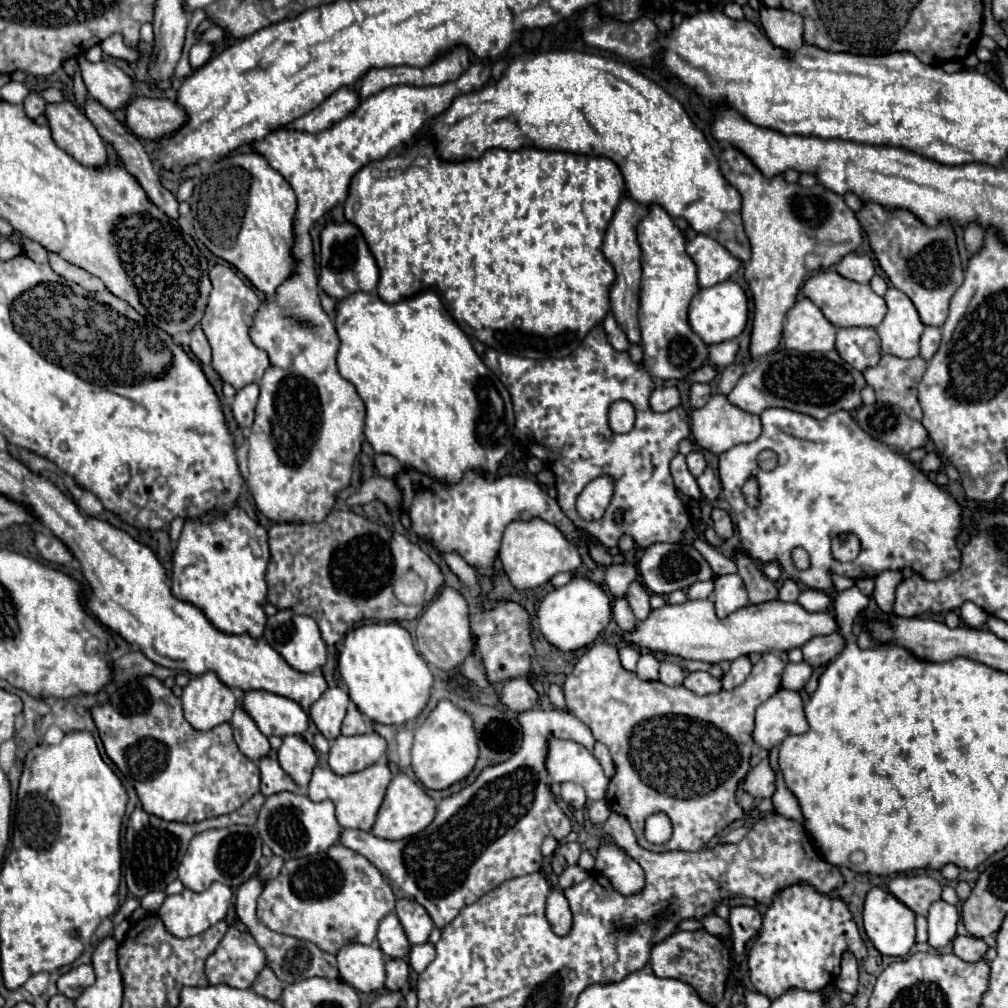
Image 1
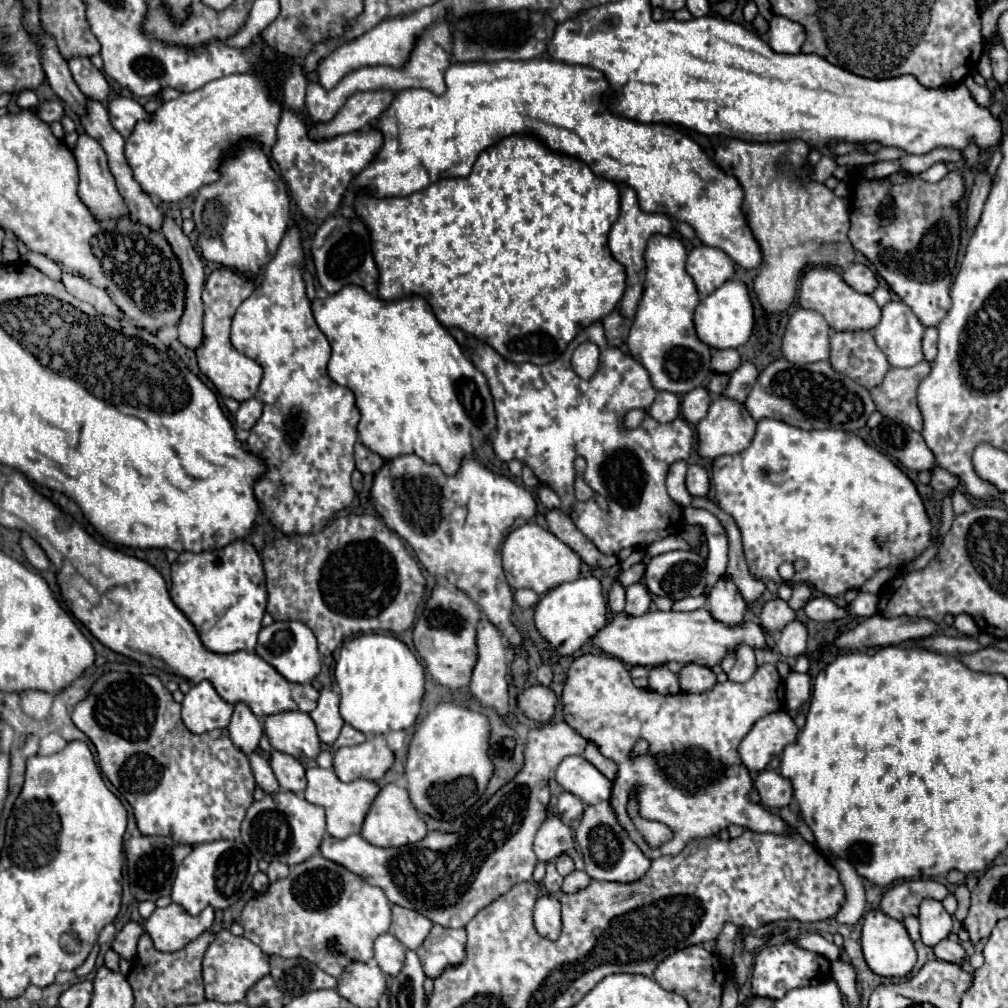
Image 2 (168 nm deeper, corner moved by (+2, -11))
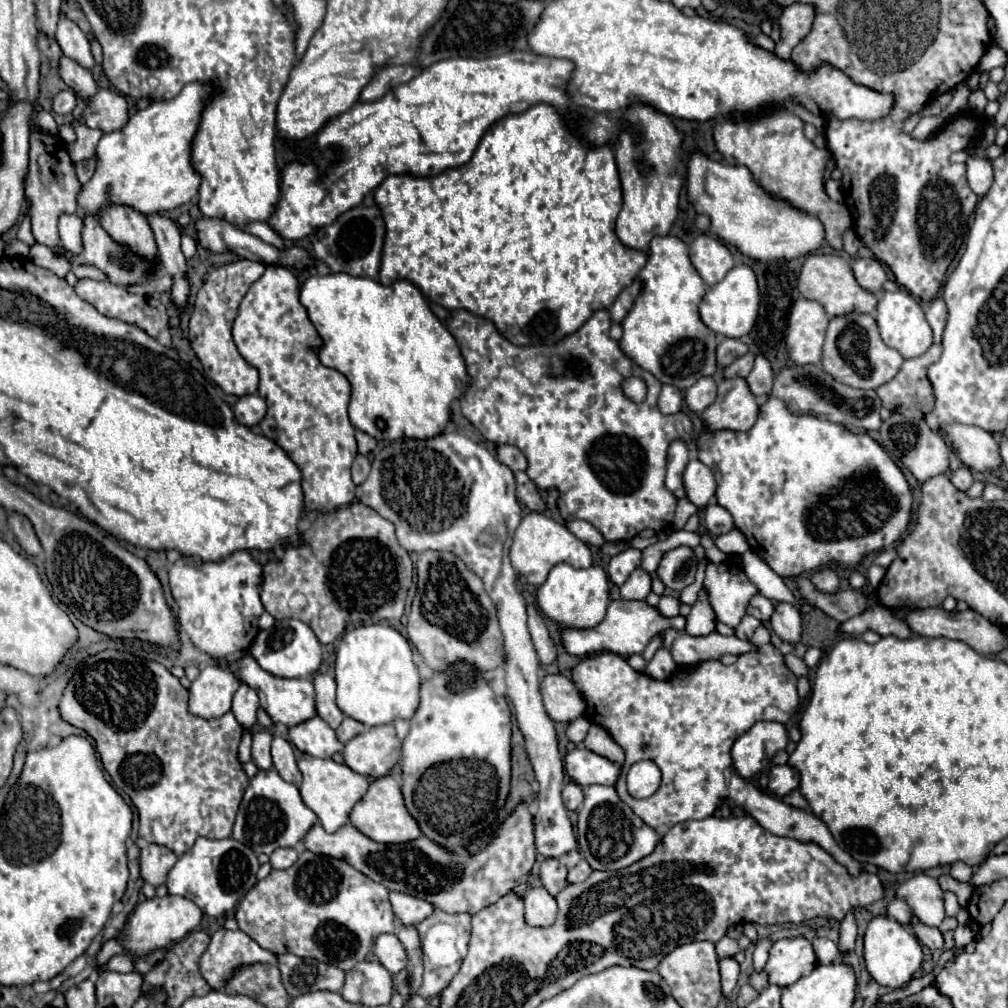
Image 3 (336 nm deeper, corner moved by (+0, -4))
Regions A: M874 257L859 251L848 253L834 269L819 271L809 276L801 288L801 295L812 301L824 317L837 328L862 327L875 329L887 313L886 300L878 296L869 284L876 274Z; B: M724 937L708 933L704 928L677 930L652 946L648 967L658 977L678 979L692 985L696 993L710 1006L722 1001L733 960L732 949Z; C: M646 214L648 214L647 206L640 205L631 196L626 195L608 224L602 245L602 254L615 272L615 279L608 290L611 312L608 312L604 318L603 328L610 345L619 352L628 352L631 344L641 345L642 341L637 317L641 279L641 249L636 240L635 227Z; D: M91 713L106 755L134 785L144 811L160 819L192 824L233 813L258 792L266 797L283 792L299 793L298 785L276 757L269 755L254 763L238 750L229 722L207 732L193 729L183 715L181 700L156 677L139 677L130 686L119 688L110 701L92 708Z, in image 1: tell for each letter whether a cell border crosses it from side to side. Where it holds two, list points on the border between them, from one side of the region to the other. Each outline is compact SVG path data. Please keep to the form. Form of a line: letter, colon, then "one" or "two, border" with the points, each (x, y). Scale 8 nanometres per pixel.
A: two, border (834, 268), (845, 278), (868, 284)
B: one
C: two, border (611, 311), (613, 319), (631, 343)
D: two, border (257, 763), (259, 777), (260, 791)

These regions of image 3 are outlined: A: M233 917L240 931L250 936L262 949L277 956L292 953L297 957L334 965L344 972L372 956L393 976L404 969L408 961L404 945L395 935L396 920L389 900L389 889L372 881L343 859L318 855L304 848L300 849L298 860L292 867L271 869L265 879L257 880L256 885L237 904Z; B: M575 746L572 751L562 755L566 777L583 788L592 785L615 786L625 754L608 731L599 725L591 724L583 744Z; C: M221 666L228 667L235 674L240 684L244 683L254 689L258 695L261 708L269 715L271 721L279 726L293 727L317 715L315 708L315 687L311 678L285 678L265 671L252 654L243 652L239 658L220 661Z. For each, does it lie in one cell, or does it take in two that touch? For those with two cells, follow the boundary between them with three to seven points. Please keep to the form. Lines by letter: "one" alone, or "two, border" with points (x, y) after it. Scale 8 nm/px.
A: two, border (394, 932), (384, 932), (375, 939), (372, 955)
B: two, border (583, 743), (586, 748), (605, 756), (620, 766)
C: one

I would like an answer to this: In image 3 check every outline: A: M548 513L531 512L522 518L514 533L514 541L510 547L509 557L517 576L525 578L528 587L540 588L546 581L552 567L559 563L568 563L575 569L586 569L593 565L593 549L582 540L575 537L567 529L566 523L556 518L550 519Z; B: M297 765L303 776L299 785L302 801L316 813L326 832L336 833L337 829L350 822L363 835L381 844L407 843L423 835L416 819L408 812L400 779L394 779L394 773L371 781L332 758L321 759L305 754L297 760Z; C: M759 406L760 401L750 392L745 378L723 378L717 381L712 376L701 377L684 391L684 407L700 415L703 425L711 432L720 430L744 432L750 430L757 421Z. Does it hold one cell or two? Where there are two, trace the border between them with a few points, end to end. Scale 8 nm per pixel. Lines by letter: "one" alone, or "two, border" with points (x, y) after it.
A: one
B: two, border (371, 781), (366, 792), (349, 812), (349, 821)
C: two, border (718, 381), (715, 398), (699, 414)

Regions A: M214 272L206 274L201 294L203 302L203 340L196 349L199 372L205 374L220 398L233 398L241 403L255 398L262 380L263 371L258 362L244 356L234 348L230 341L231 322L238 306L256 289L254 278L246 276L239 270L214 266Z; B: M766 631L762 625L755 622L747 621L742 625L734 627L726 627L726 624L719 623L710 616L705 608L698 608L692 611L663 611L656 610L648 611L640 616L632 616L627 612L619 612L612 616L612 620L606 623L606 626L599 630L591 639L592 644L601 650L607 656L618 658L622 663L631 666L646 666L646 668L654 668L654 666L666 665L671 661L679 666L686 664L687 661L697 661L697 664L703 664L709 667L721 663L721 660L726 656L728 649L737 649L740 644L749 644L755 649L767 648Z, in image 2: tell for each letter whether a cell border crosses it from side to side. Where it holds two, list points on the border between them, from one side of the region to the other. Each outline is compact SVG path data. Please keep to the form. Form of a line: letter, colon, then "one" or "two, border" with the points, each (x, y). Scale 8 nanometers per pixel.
A: one
B: one

